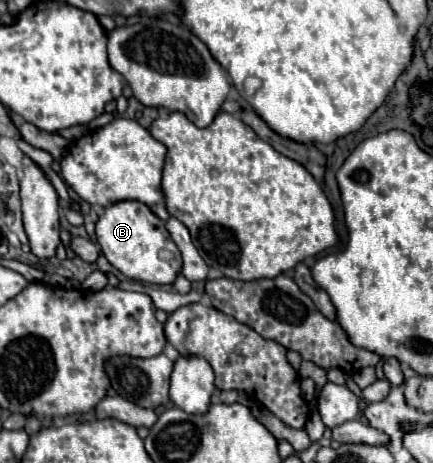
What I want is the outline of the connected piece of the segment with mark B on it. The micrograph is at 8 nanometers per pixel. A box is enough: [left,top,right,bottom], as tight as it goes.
[95,201,181,283]

